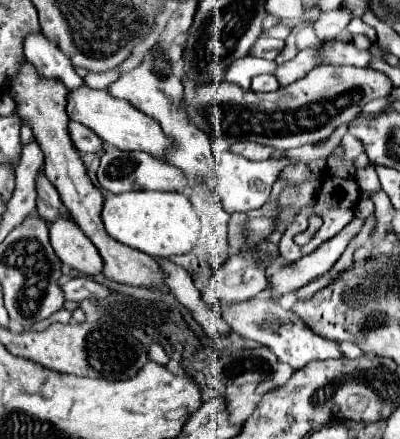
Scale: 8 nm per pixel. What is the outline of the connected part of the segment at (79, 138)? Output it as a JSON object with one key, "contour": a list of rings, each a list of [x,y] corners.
{"contour":[[[75,121],[69,123],[69,135],[79,153],[93,153],[93,151],[99,151],[103,145],[103,141],[91,129],[87,129]]]}

